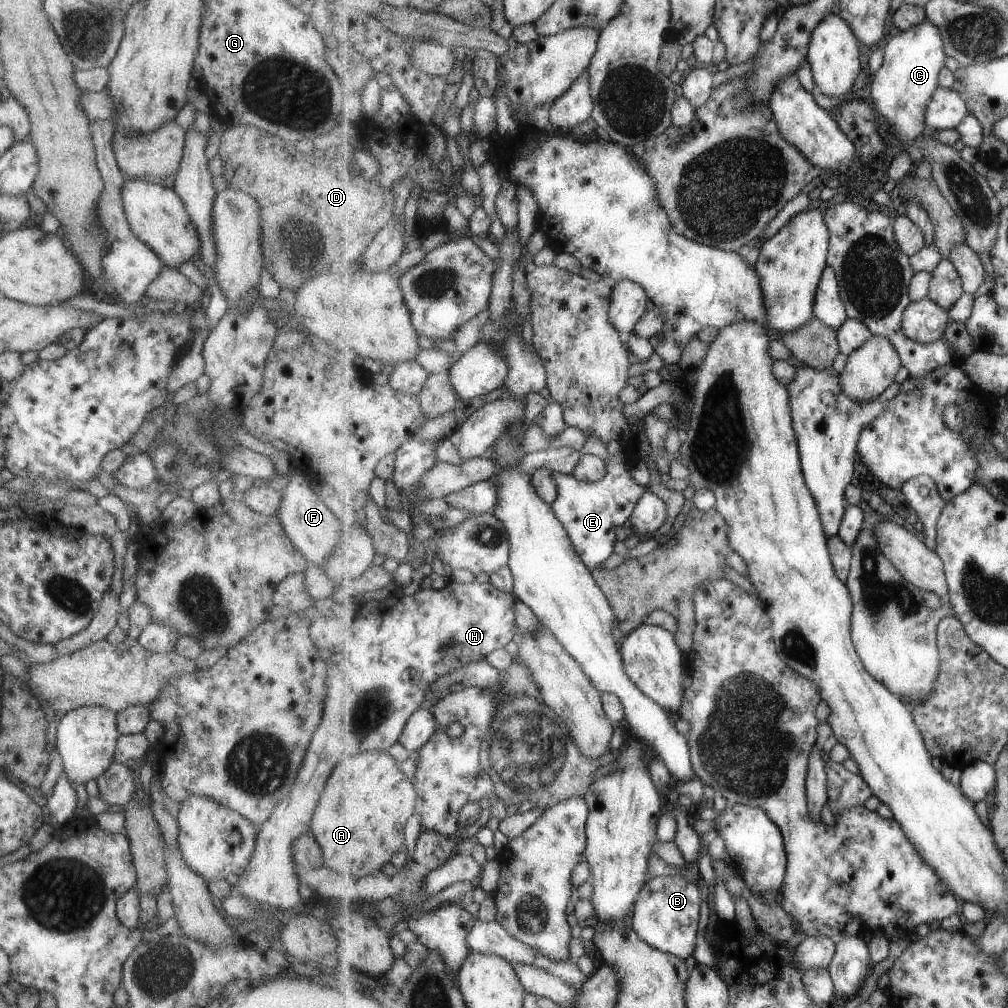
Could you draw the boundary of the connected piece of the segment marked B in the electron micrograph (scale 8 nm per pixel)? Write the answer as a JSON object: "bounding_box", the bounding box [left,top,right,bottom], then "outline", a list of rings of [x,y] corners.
{"bounding_box":[633,874,701,960],"outline":[[[681,874],[651,877],[641,889],[640,896],[636,898],[633,926],[640,938],[654,949],[678,956],[683,960],[693,958],[697,946],[701,901],[701,890],[697,883]]]}

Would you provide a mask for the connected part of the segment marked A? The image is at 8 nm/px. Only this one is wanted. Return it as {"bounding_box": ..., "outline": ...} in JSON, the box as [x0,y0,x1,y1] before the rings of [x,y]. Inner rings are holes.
{"bounding_box":[309,751,417,878],"outline":[[[387,751],[363,752],[336,762],[313,810],[309,832],[320,846],[325,867],[335,870],[337,874],[363,878],[379,872],[399,852],[405,840],[405,824],[416,813],[417,806],[417,788],[412,779],[401,772],[399,765],[400,762]]]}

